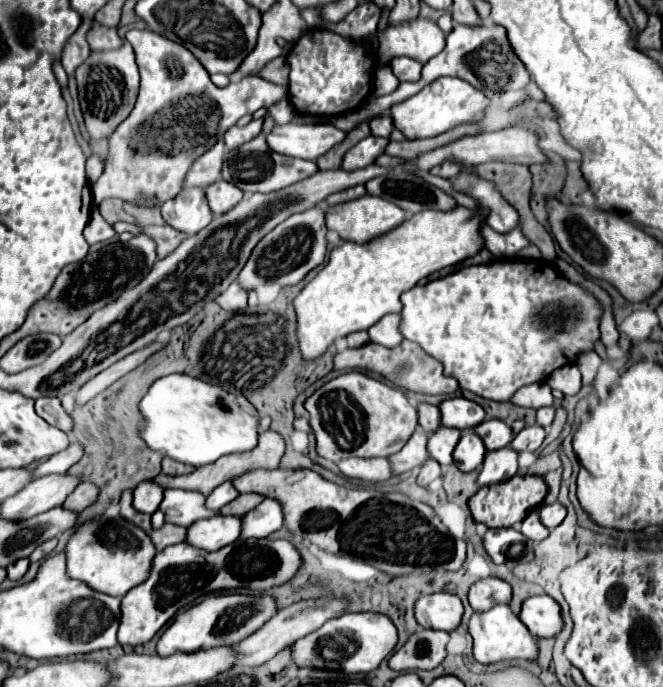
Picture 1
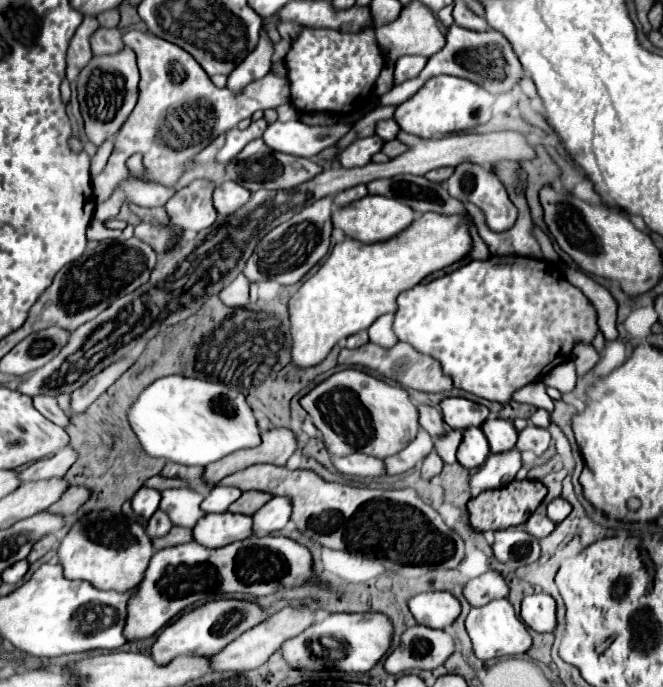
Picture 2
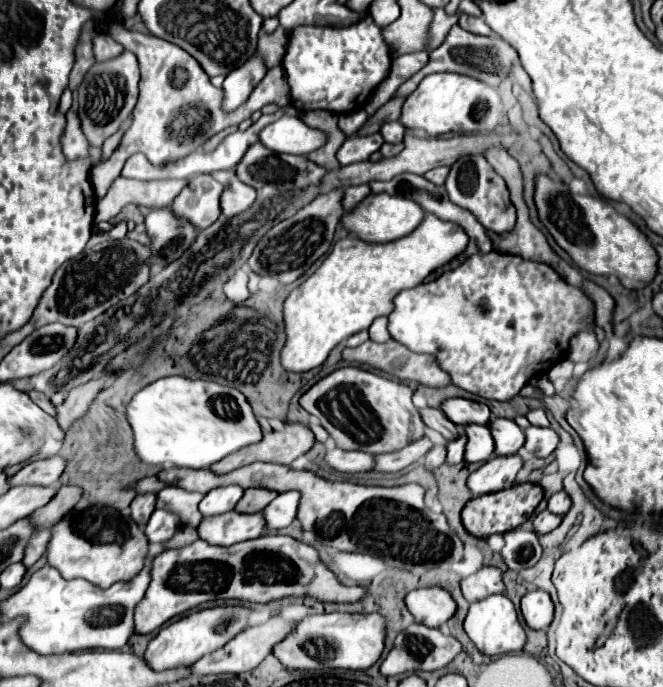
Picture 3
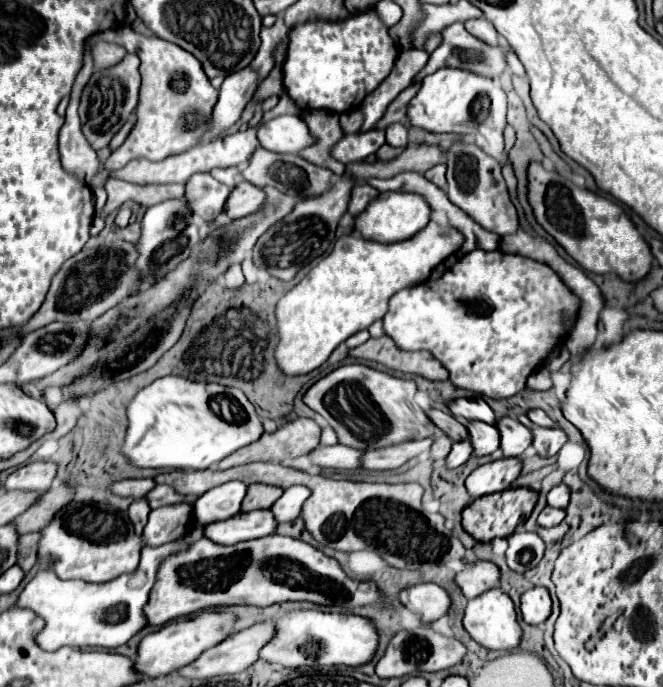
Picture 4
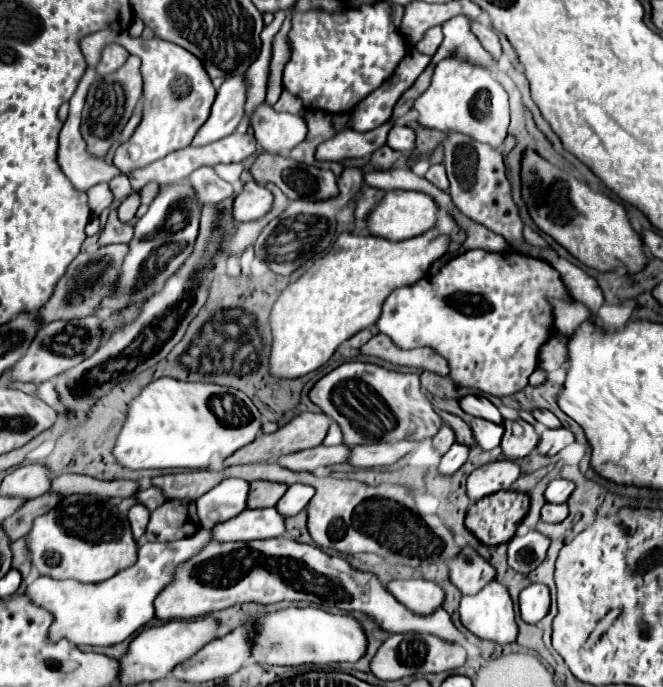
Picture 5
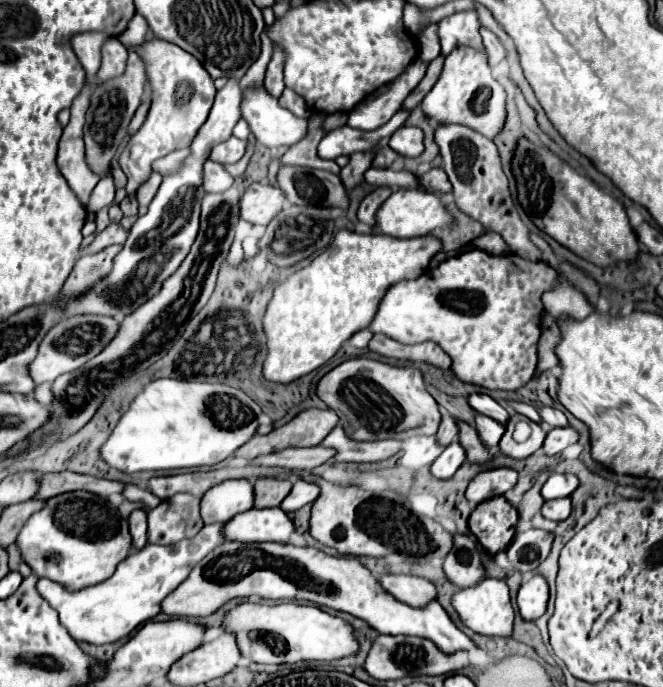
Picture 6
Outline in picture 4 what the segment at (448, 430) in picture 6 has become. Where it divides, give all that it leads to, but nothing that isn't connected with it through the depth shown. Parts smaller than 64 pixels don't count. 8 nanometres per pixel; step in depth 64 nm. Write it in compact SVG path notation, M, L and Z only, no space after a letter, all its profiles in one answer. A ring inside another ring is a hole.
M442 434L442 436L432 444L432 448L430 448L430 458L432 458L432 460L444 460L444 458L448 456L448 452L450 452L450 446L452 446L452 440L450 440L446 434Z

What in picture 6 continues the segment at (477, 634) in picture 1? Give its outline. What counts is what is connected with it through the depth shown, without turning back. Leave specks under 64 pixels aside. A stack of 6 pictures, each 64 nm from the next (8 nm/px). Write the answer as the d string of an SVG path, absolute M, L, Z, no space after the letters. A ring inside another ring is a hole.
M486 577L478 586L458 590L454 594L454 608L460 614L460 620L464 626L474 630L476 634L482 636L498 636L498 638L510 638L512 636L512 626L514 626L514 608L510 604L508 596L508 586L504 580Z

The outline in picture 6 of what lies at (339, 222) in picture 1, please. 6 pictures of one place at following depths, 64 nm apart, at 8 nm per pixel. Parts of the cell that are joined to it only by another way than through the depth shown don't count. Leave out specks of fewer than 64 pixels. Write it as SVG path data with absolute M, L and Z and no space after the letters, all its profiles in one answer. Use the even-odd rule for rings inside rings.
M408 188L396 190L382 204L380 212L376 212L376 228L392 238L418 238L450 224L452 224L452 214L446 210L446 206L440 202L436 194L426 190L408 190Z

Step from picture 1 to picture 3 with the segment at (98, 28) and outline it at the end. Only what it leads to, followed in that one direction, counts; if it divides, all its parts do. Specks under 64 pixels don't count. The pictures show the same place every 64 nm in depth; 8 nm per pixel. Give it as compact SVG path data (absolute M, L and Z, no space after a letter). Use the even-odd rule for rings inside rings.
M98 32L98 34L94 36L94 58L96 58L98 62L116 58L122 50L124 50L124 46L118 44L110 34Z

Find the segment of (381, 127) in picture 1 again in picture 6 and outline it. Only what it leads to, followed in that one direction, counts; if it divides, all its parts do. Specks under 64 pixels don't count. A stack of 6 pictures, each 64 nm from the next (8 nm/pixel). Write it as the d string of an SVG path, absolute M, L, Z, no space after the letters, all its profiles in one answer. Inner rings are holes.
M402 126L398 128L392 136L390 136L390 148L406 158L414 158L420 156L424 150L422 144L422 130L420 128L408 128Z

